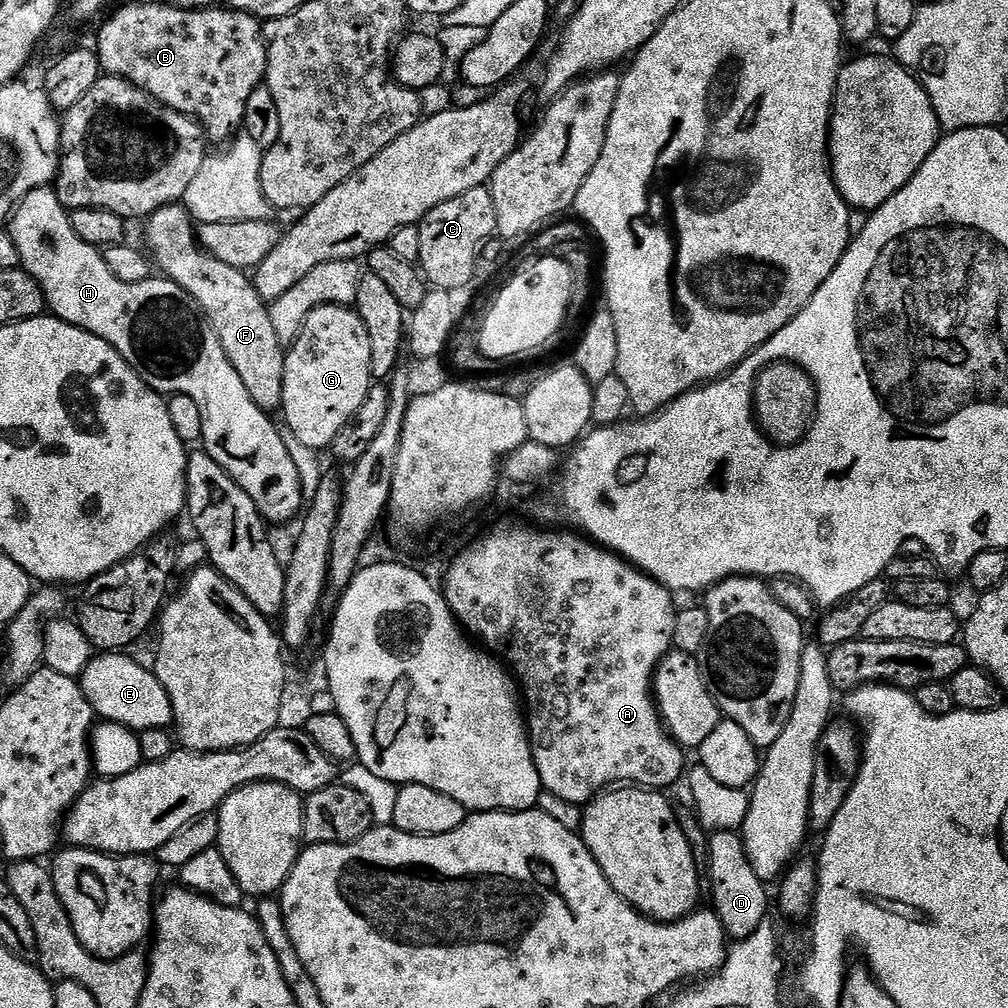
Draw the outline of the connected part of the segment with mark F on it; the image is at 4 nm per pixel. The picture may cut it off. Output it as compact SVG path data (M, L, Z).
M183 203L167 204L165 208L159 208L147 217L146 224L148 224L149 248L147 251L154 257L155 267L159 271L161 268L164 271L161 273L167 279L182 286L182 290L186 290L186 294L192 296L194 303L200 305L205 320L216 331L216 336L222 342L222 350L226 350L226 358L230 358L230 366L234 366L234 370L238 370L238 378L242 378L242 383L246 386L250 398L254 398L254 402L262 411L269 414L275 413L282 402L282 378L284 377L286 348L285 345L278 342L278 334L274 334L274 322L270 322L268 313L269 305L258 294L255 283L249 277L247 280L244 277L247 275L241 269L226 266L226 262L218 262L218 258L214 258L209 252L201 249L193 218Z

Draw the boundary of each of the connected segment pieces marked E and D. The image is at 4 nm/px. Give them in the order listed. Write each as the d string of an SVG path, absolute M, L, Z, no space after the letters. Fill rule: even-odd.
M123 651L93 655L90 666L86 666L86 670L78 677L78 683L86 694L93 713L101 721L120 724L137 734L146 730L168 728L173 723L172 703L162 682L158 682L155 671L151 667L143 668Z
M739 831L714 832L709 835L710 866L706 880L713 884L711 907L733 941L750 938L768 917L768 892L765 881L754 874L754 866L744 849L744 838Z

